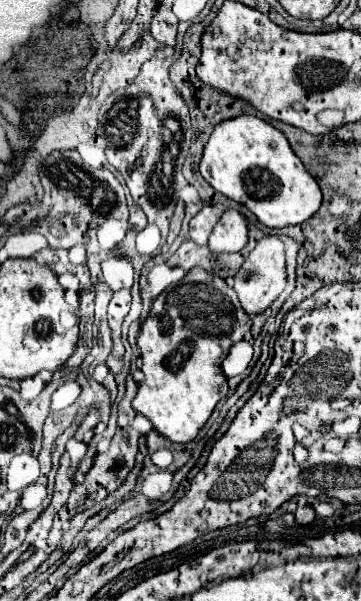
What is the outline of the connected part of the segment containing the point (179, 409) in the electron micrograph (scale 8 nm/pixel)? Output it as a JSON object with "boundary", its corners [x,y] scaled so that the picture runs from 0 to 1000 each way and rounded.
{"boundary":[[[537,444],[515,454],[515,461],[493,471],[465,474],[421,504],[410,531],[393,537],[393,551],[382,557],[382,581],[393,584],[393,621],[399,631],[382,637],[382,654],[366,667],[371,684],[393,687],[416,697],[427,714],[471,730],[476,737],[526,737],[582,697],[598,671],[632,654],[632,634],[615,617],[615,601],[626,597],[637,577],[676,564],[693,551],[698,534],[670,514],[659,491],[626,468],[604,458],[565,451],[560,444]]]}

